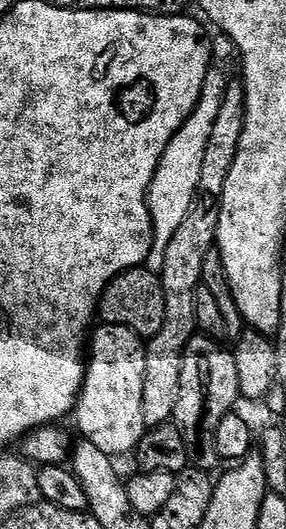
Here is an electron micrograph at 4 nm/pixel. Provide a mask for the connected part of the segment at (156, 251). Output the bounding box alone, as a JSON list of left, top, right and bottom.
[147,68,229,271]

